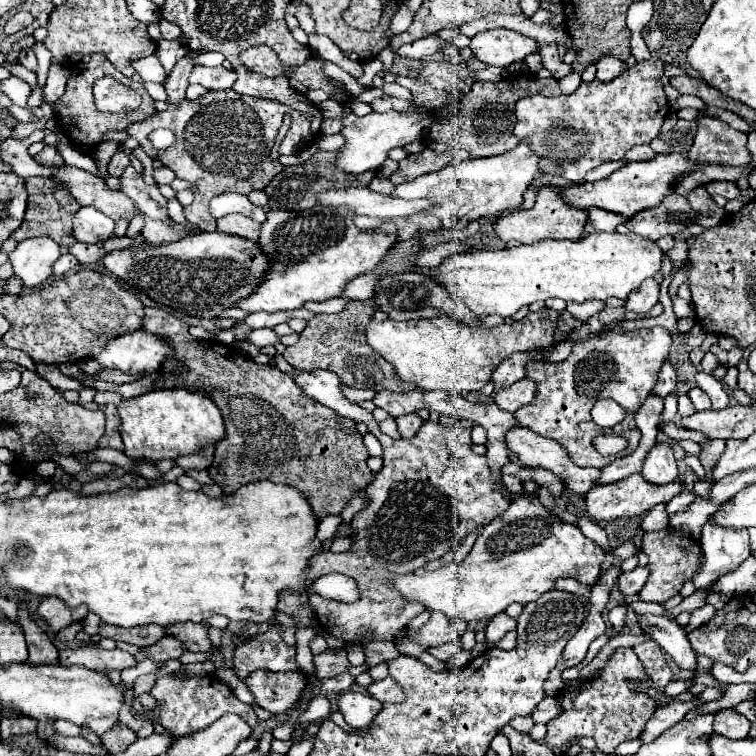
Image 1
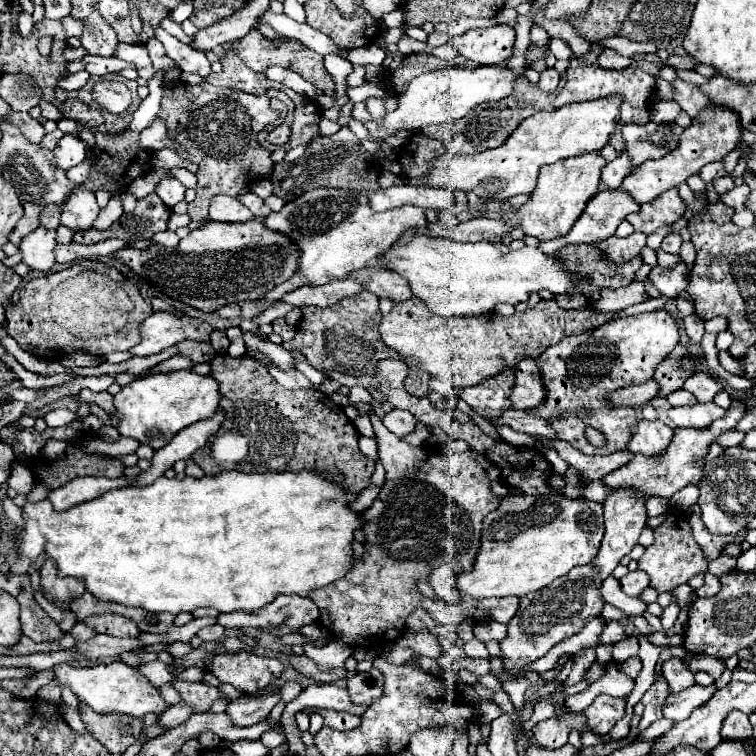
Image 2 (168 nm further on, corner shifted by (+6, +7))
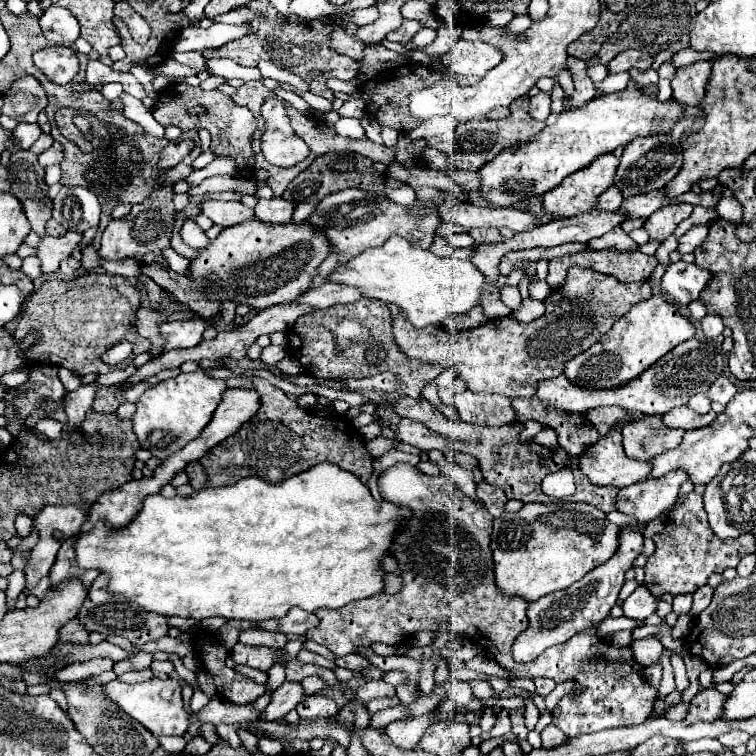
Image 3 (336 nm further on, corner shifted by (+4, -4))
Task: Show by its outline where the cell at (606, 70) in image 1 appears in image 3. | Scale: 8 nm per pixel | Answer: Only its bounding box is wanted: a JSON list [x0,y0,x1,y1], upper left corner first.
[609,50,653,72]

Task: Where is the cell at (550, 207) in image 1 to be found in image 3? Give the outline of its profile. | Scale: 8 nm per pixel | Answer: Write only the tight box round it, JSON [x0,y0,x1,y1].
[545,154,619,218]

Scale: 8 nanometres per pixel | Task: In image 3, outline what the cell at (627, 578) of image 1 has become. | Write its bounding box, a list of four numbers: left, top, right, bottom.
[623,586,657,620]

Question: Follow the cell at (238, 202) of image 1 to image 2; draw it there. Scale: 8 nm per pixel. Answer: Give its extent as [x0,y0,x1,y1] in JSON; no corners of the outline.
[237,193,271,217]

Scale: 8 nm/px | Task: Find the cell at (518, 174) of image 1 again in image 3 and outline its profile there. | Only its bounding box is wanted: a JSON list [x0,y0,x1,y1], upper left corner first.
[479,80,685,206]

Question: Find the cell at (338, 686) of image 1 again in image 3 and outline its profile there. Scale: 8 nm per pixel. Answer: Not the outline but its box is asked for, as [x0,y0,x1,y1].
[75,464,409,620]

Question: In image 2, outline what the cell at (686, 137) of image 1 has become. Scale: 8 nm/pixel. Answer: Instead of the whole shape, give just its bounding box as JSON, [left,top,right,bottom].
[623,123,683,165]

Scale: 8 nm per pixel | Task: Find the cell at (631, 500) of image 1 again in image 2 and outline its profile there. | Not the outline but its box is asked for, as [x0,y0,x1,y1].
[603,401,745,497]

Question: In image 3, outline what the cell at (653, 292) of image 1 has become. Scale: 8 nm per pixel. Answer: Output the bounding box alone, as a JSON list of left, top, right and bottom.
[661,260,713,308]

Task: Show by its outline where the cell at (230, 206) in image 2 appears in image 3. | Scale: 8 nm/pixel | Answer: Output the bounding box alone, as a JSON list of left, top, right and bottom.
[203,200,253,228]

